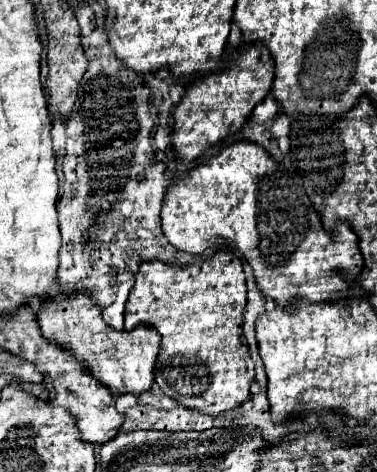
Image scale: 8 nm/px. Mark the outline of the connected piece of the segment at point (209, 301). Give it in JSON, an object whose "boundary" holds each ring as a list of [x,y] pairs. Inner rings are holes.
{"boundary":[[[222,250],[212,260],[188,266],[168,266],[158,260],[150,260],[140,264],[140,270],[136,274],[136,282],[126,302],[124,328],[136,328],[138,324],[154,324],[154,328],[162,336],[158,374],[156,374],[156,384],[160,386],[160,390],[186,408],[216,416],[224,410],[240,406],[250,398],[250,386],[254,380],[254,362],[248,354],[248,344],[242,334],[244,308],[246,308],[246,276],[242,270],[242,260],[234,252]]]}

